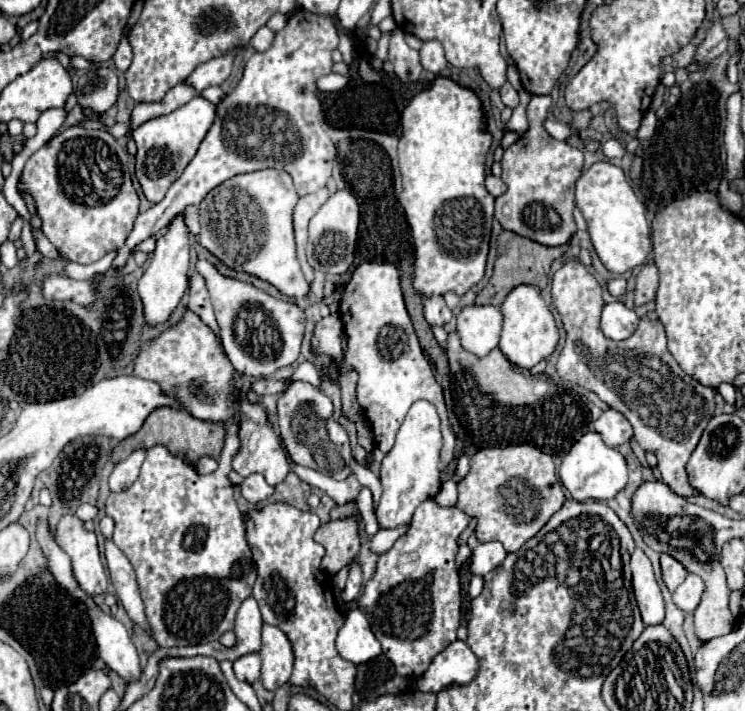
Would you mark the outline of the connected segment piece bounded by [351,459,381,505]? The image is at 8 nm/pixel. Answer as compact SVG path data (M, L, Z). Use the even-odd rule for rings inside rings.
M355 459L351 461L351 469L353 469L355 477L359 479L361 487L369 487L369 489L371 489L373 501L375 501L375 505L377 505L377 501L379 501L379 497L381 497L381 483L379 483L379 477L375 477L375 473L373 473L367 465L361 465L361 463L357 463Z

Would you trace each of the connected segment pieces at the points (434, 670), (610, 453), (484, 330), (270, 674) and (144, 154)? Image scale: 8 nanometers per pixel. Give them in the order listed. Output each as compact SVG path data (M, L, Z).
M463 641L451 643L445 651L441 651L423 677L417 679L419 691L439 693L449 685L465 685L475 677L477 659L473 651Z
M589 431L563 457L559 477L575 501L609 501L627 485L627 463L617 449L609 449L603 439L599 439L599 433Z
M467 305L457 315L457 331L461 337L461 345L483 357L499 343L503 315L499 307L481 307L481 305Z
M271 625L263 627L263 647L259 655L263 659L261 681L265 689L275 691L281 685L285 685L291 677L293 655L291 655L291 643L287 643L287 635L283 635L279 627Z
M195 95L189 103L181 105L179 109L147 121L131 133L131 137L137 143L137 157L135 157L137 169L135 169L135 175L141 183L143 195L151 203L159 203L165 197L169 185L175 179L179 179L183 169L195 157L195 151L199 149L199 145L205 139L207 131L211 129L213 121L215 121L215 105L211 101L207 101L205 97L201 97L201 95Z

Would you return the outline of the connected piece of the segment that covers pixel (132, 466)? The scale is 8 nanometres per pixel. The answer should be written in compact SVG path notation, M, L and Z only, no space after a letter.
M137 449L133 451L125 461L117 463L111 477L109 477L109 487L111 491L125 491L127 487L131 487L139 475L139 467L145 459L145 449Z

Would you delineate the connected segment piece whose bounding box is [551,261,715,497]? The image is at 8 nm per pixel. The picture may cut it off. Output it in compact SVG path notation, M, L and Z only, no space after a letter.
M569 261L565 263L555 275L553 275L553 307L559 311L567 339L565 339L565 347L557 359L557 375L563 381L581 385L593 393L597 393L597 397L601 401L605 401L611 409L619 411L633 427L633 437L635 441L645 449L645 451L653 451L655 457L659 459L659 473L661 473L661 481L665 485L669 485L669 489L673 493L677 493L679 497L695 497L699 495L697 489L691 487L685 465L691 457L691 453L695 451L699 437L707 425L707 421L713 417L715 411L715 389L713 387L705 387L701 383L697 383L693 377L689 377L679 363L673 359L673 355L667 351L667 339L665 339L665 329L657 317L655 311L649 311L637 327L637 333L631 335L631 339L623 341L623 343L611 343L611 339L605 339L599 327L599 319L601 319L601 309L603 309L603 299L601 299L601 287L595 281L595 277L579 263L579 261Z

